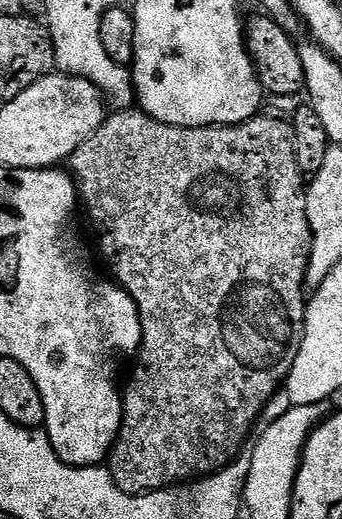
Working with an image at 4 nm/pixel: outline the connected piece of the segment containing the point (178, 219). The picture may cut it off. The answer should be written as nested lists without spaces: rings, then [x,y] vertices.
[[[116,110],[105,119],[104,125],[90,139],[82,142],[82,146],[78,146],[78,150],[74,150],[74,154],[70,157],[70,165],[72,164],[70,172],[76,181],[79,203],[81,205],[88,204],[88,216],[92,219],[93,226],[96,227],[96,236],[100,239],[100,252],[104,255],[104,260],[108,263],[109,270],[112,271],[110,273],[111,279],[119,284],[121,288],[127,290],[130,298],[134,298],[134,302],[140,311],[140,321],[142,322],[142,334],[144,337],[140,343],[140,351],[134,357],[136,365],[132,368],[132,377],[129,378],[128,385],[123,385],[122,388],[124,421],[120,427],[120,439],[116,441],[112,454],[106,461],[106,467],[112,473],[114,482],[123,492],[131,496],[142,496],[145,492],[168,490],[173,486],[179,485],[176,484],[179,480],[188,480],[191,476],[203,478],[217,471],[221,466],[227,465],[241,451],[240,443],[247,438],[248,431],[252,428],[252,423],[260,416],[260,411],[271,402],[272,395],[275,392],[279,393],[281,391],[284,381],[287,380],[290,370],[294,366],[294,358],[298,358],[298,350],[302,346],[302,338],[304,337],[306,281],[308,278],[310,246],[312,245],[312,231],[310,230],[310,222],[306,218],[306,180],[301,173],[298,162],[294,158],[294,130],[291,123],[287,119],[275,120],[272,116],[264,115],[257,114],[252,119],[241,124],[215,124],[209,128],[179,128],[178,126],[170,126],[169,124],[158,122],[139,110]]]

